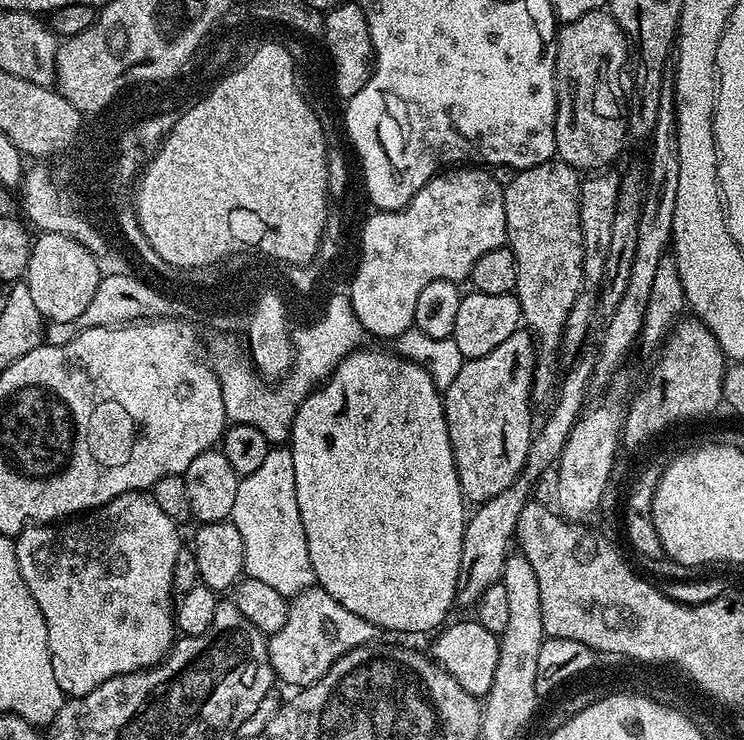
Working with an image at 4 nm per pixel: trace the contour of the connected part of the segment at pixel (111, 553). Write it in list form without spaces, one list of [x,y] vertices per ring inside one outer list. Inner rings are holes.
[[[147,491],[127,492],[101,508],[75,518],[47,524],[29,523],[15,537],[22,582],[34,594],[46,618],[50,662],[65,697],[90,694],[102,682],[160,663],[177,639],[174,619],[174,558],[182,547],[177,524],[158,507]]]

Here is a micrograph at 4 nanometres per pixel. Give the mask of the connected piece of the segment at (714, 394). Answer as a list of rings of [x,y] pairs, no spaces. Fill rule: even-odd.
[[[688,314],[677,320],[659,349],[660,361],[652,368],[648,381],[633,400],[629,399],[624,414],[622,444],[625,449],[636,448],[659,434],[663,428],[679,420],[692,420],[721,407],[724,398],[726,357],[714,334],[702,321]]]

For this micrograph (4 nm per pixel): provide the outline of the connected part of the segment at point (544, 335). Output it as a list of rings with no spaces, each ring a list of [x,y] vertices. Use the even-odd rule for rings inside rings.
[[[553,158],[533,168],[519,169],[514,182],[504,185],[506,230],[508,231],[506,244],[511,248],[514,262],[518,265],[518,282],[514,295],[520,304],[523,323],[536,341],[536,369],[532,379],[532,403],[536,406],[551,405],[557,395],[556,351],[558,353],[561,351],[566,318],[570,318],[570,310],[585,287],[584,247],[580,221],[581,183],[581,173],[570,167],[565,160]]]

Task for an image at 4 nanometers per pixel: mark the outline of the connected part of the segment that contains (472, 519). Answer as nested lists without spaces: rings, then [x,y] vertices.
[[[515,478],[510,486],[502,490],[502,494],[495,495],[494,498],[488,499],[486,503],[479,505],[469,518],[465,521],[465,528],[463,532],[462,542],[462,562],[460,563],[459,582],[456,583],[456,599],[457,603],[462,606],[471,607],[480,600],[482,593],[495,584],[500,579],[500,574],[504,568],[504,562],[507,555],[509,555],[510,547],[515,537],[518,517],[522,512],[524,506],[529,504],[531,496],[535,491],[535,484],[524,484],[524,480]]]

